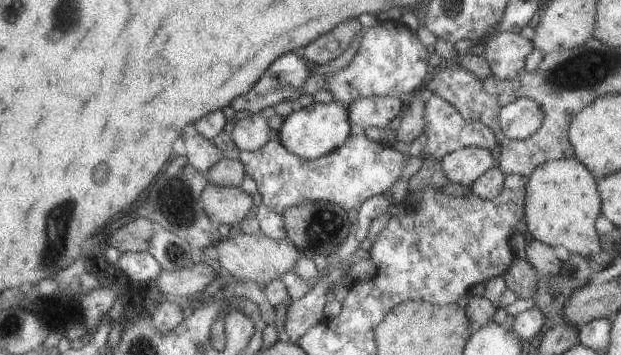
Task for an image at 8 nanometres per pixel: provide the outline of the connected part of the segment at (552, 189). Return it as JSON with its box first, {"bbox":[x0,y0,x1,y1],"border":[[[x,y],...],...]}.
{"bbox":[523,157,602,276],"border":[[[575,157],[562,158],[544,162],[527,178],[523,212],[533,240],[525,250],[527,260],[537,273],[542,276],[560,273],[563,262],[554,252],[556,245],[566,247],[571,254],[590,256],[600,253],[600,240],[594,223],[601,213],[602,202],[597,181],[590,170]]]}

